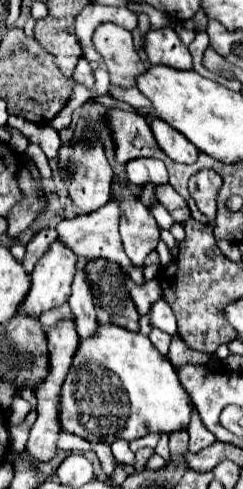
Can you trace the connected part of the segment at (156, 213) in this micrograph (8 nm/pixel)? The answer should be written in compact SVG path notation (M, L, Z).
M155 202L155 204L151 206L151 214L153 214L153 218L157 220L159 228L163 228L163 230L169 230L169 228L171 228L171 224L173 224L171 214L169 214L159 202Z

